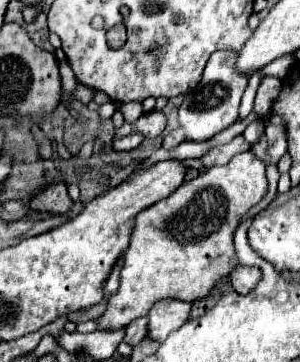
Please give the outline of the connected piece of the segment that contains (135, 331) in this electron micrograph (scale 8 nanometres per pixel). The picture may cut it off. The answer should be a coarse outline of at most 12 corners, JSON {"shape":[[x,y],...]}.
{"shape":[[137,318],[125,328],[125,342],[139,344],[147,336],[147,320]]}

